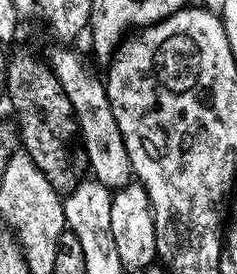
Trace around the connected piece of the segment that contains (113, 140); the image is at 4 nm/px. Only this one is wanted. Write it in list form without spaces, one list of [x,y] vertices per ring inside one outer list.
[[[72,48],[60,49],[64,50],[53,52],[50,67],[72,105],[75,129],[78,133],[80,132],[80,138],[84,141],[84,154],[88,157],[89,168],[92,169],[91,177],[111,192],[120,190],[133,181],[134,175],[130,156],[126,152],[124,137],[114,120],[114,112],[108,99],[105,83],[101,79],[99,82],[98,79],[88,74],[83,60],[74,51],[68,50]]]

